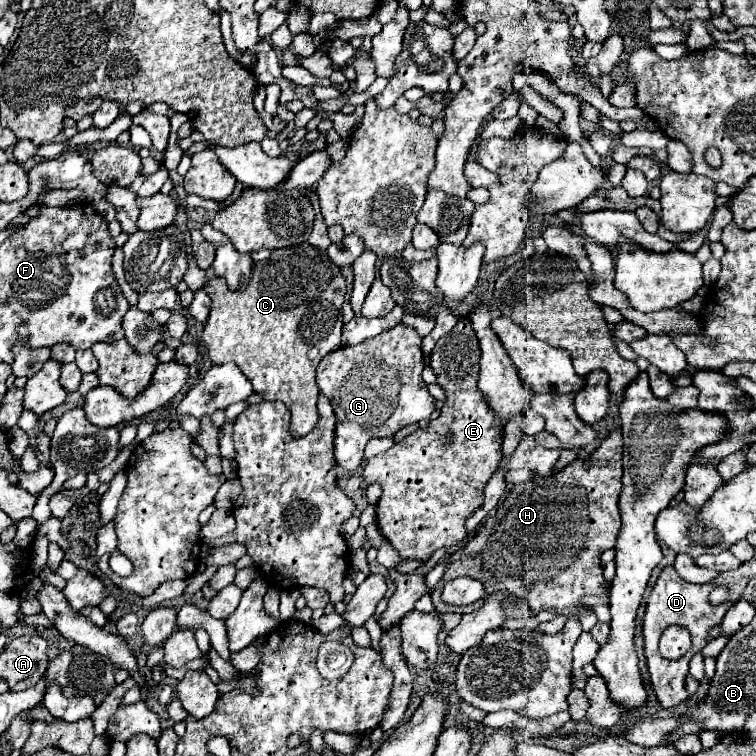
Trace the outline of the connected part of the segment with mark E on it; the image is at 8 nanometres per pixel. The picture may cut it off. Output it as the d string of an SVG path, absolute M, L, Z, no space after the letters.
M462 318L450 334L436 342L432 350L430 366L438 378L438 384L446 390L446 402L438 418L430 420L426 428L418 428L408 438L394 444L390 450L370 458L364 466L366 484L378 482L382 486L382 496L376 506L376 524L402 558L426 562L438 548L452 546L466 538L466 518L484 502L484 486L502 460L502 432L496 428L496 420L492 420L492 408L488 408L488 400L484 400L478 390L478 360L478 338L470 320Z

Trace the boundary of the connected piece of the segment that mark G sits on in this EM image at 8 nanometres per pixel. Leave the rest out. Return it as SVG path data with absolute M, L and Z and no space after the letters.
M404 324L356 346L342 346L320 360L316 382L336 412L334 456L342 468L356 470L364 462L364 448L370 438L392 438L400 428L430 418L434 398L422 380L422 370L422 338Z

